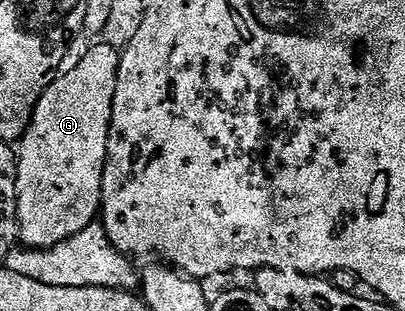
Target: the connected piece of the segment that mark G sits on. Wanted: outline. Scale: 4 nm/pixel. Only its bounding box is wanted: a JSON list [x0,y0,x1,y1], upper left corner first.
[18,45,120,250]

